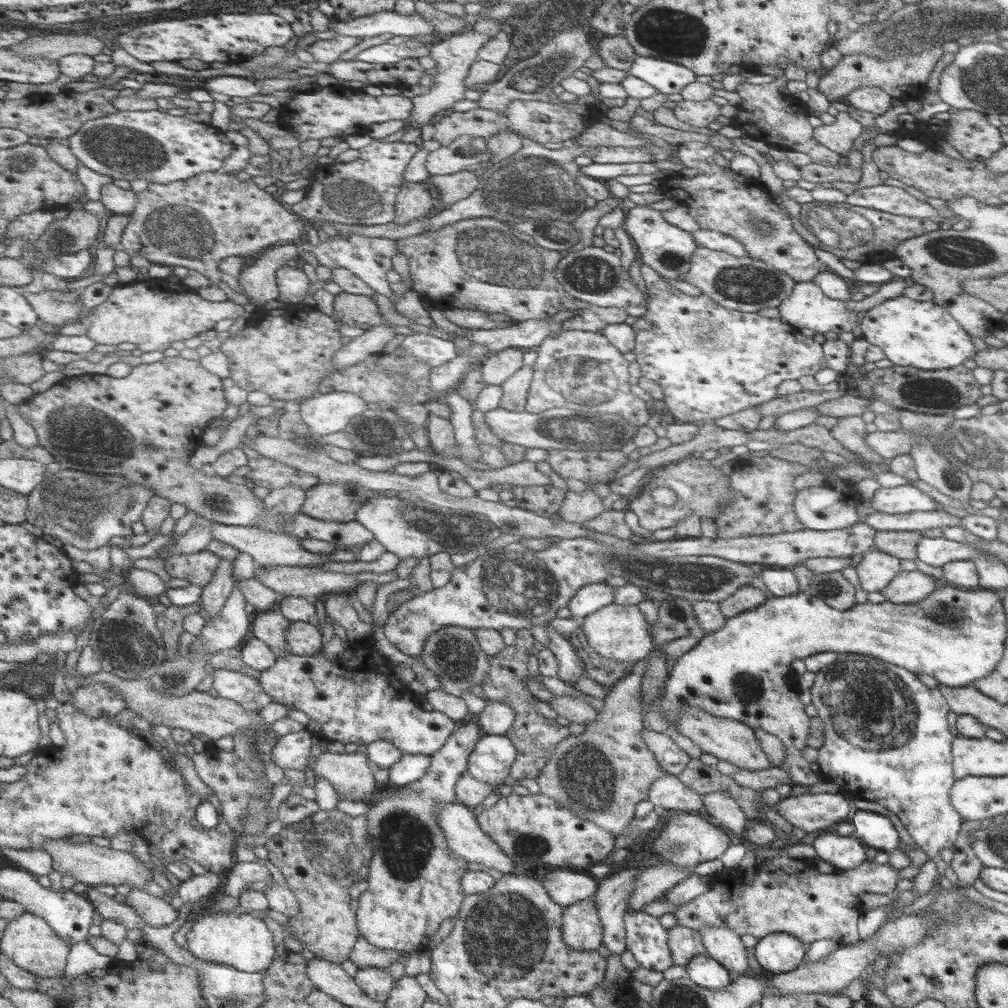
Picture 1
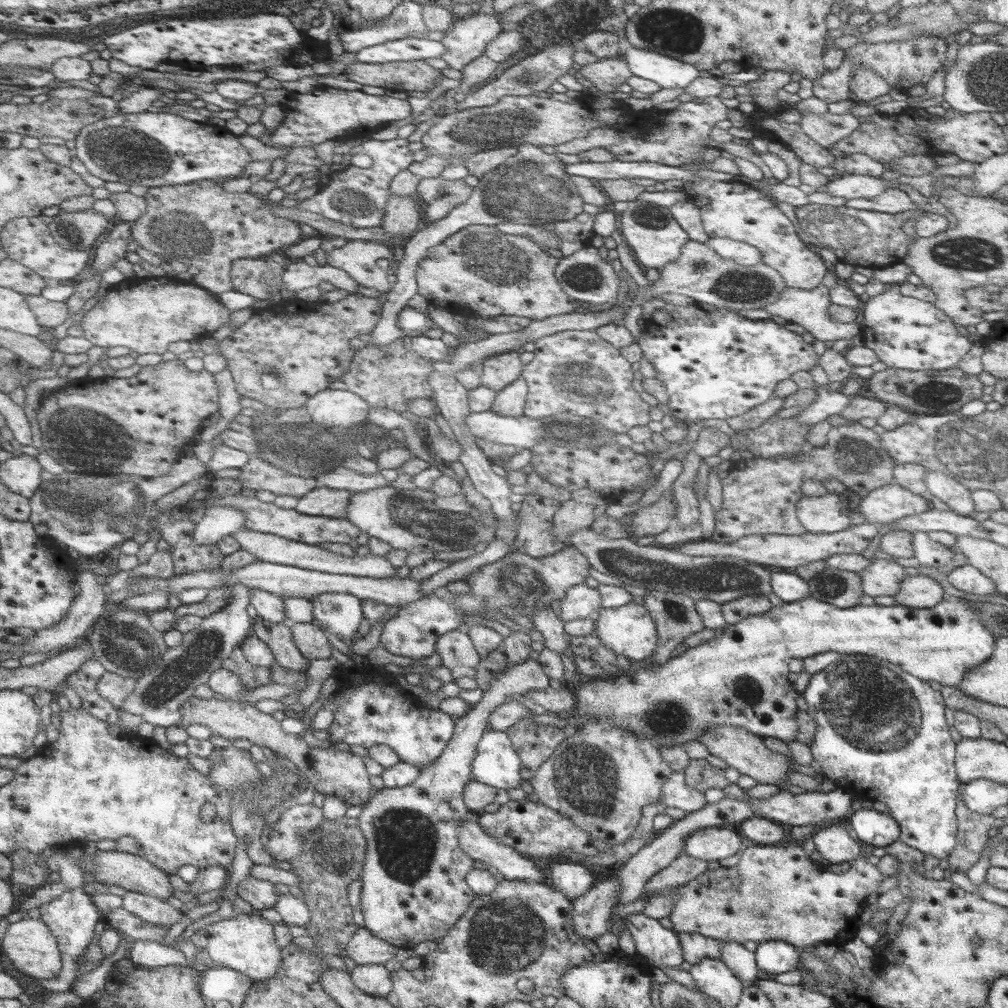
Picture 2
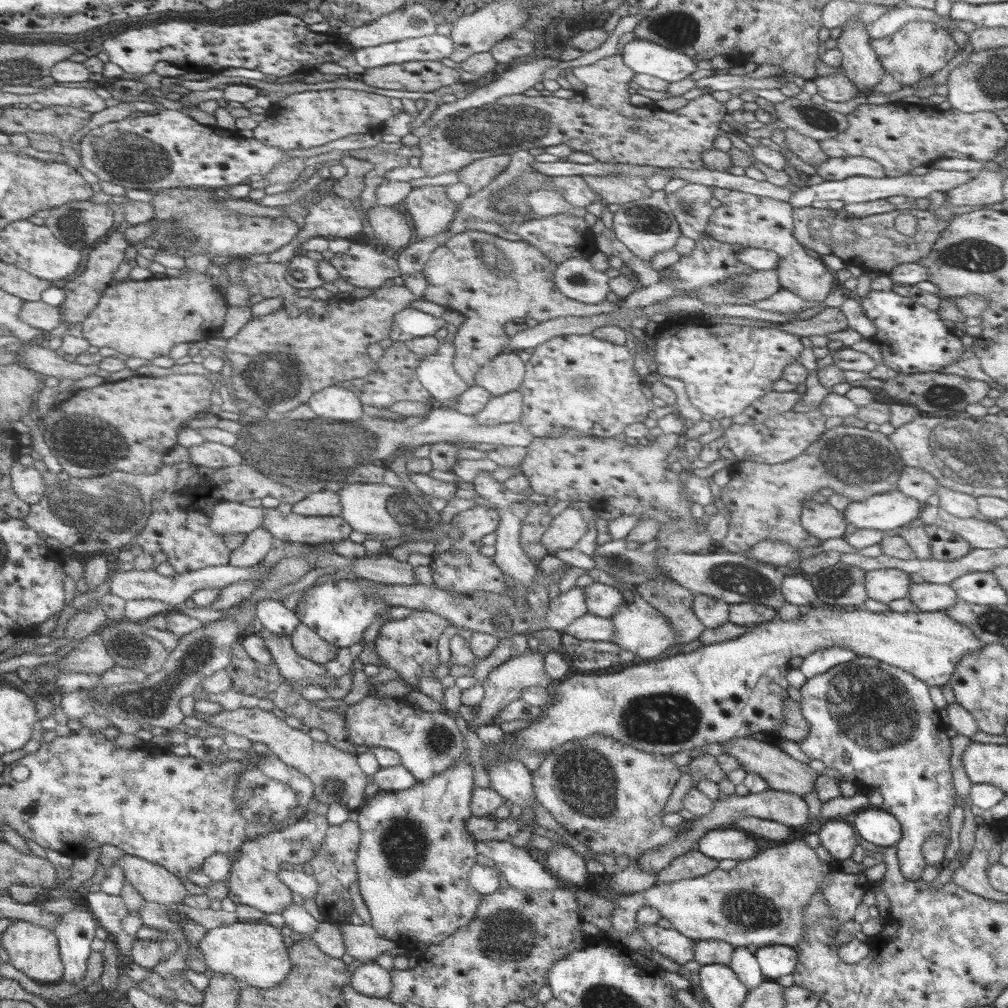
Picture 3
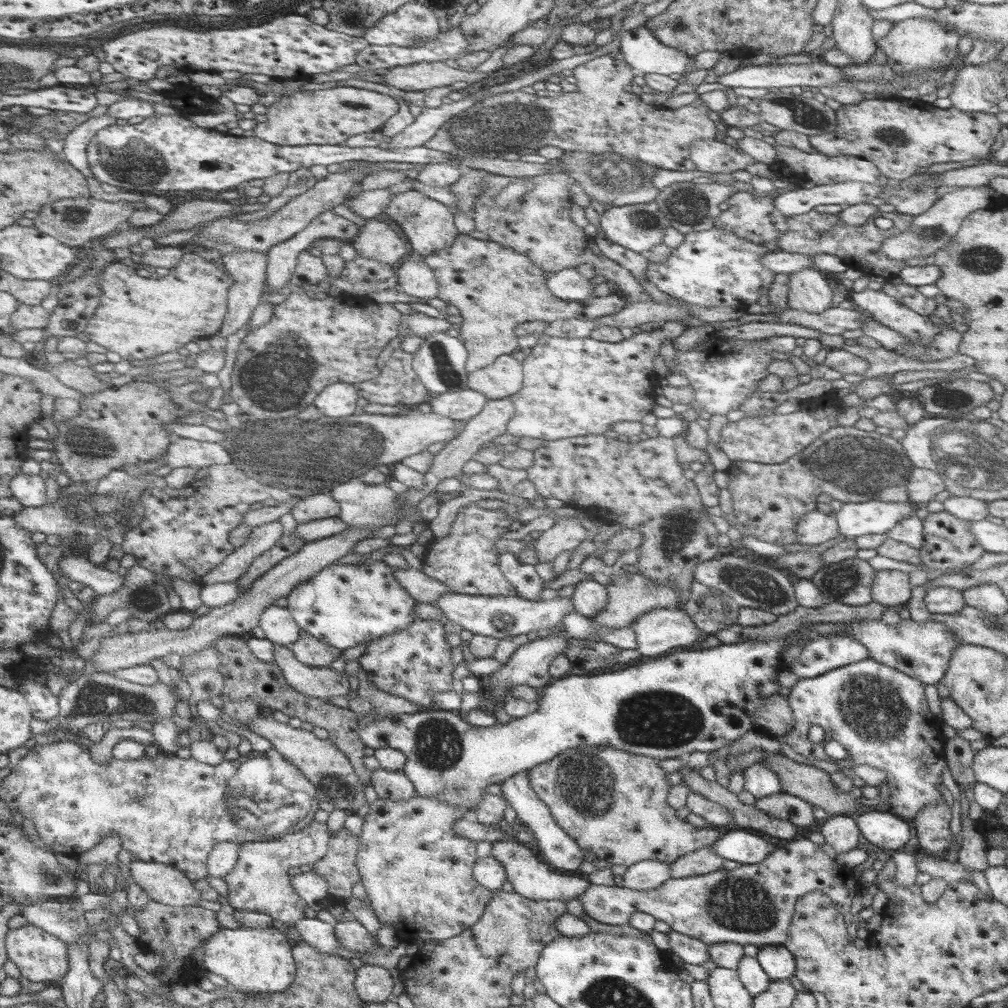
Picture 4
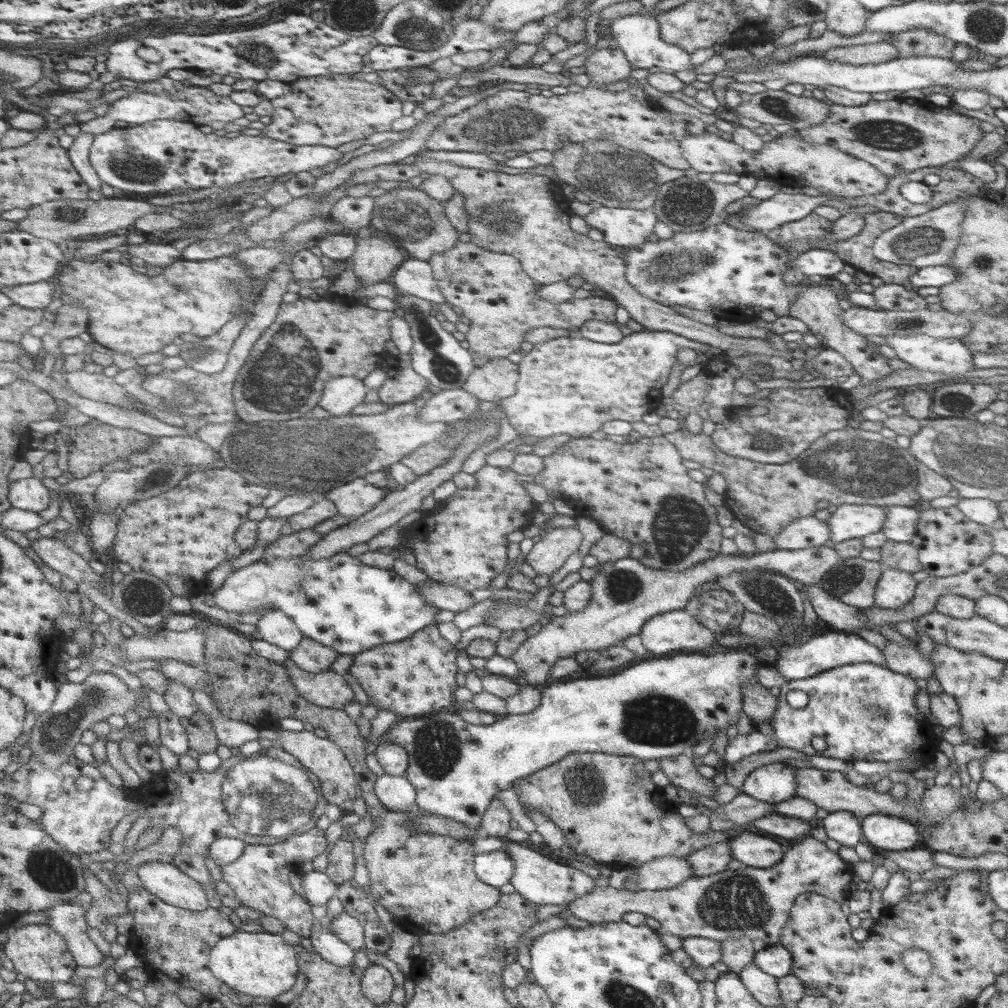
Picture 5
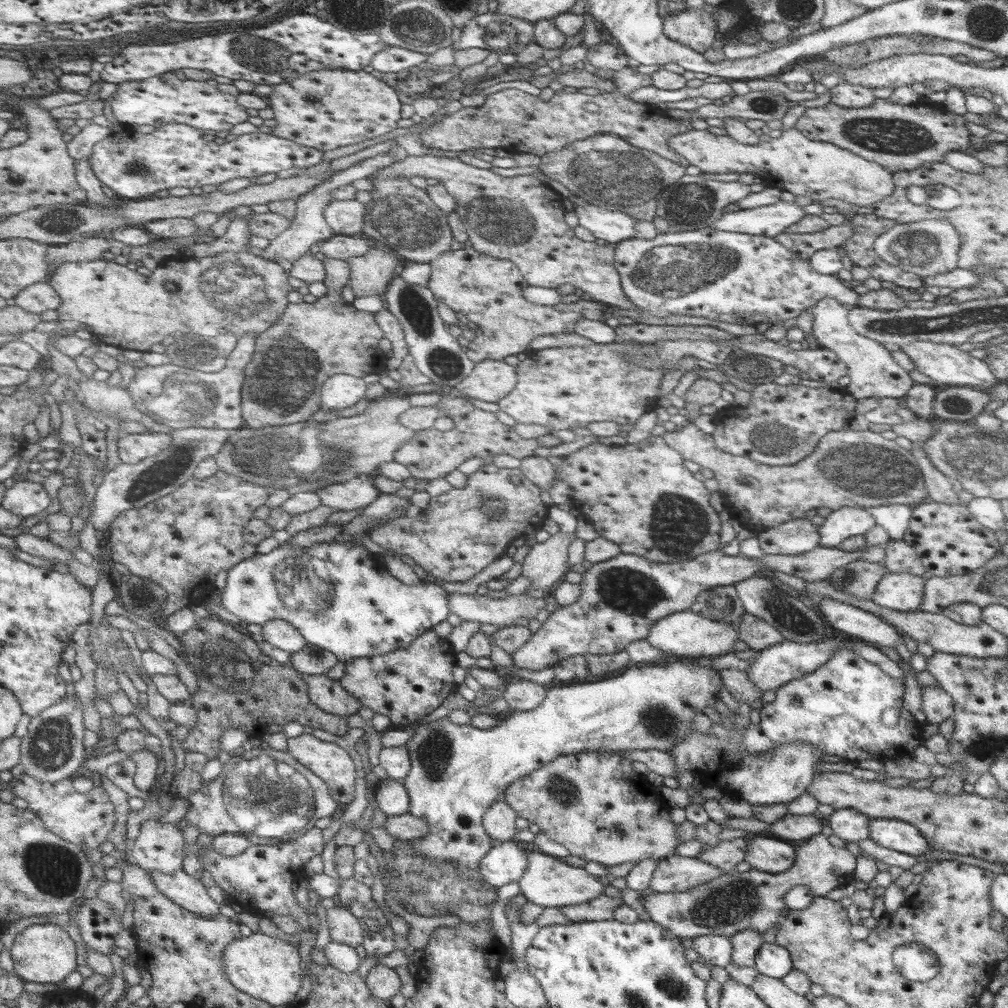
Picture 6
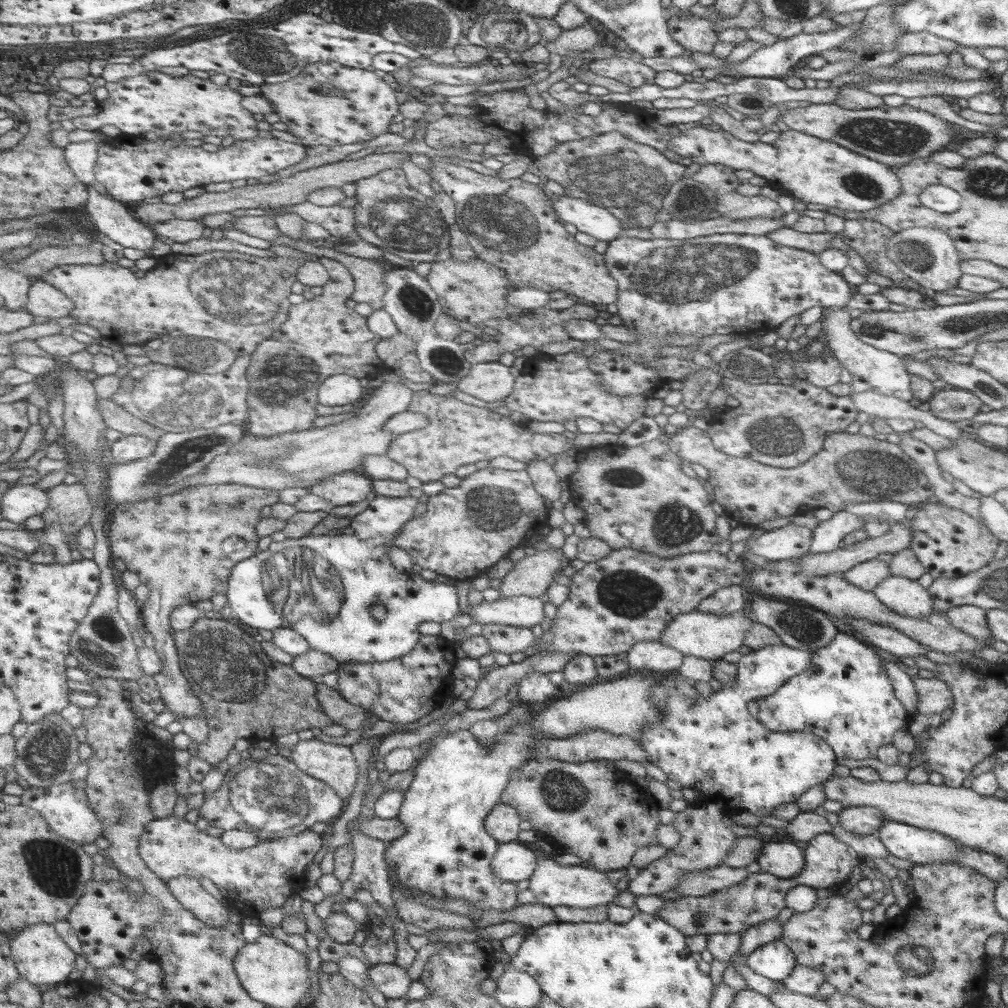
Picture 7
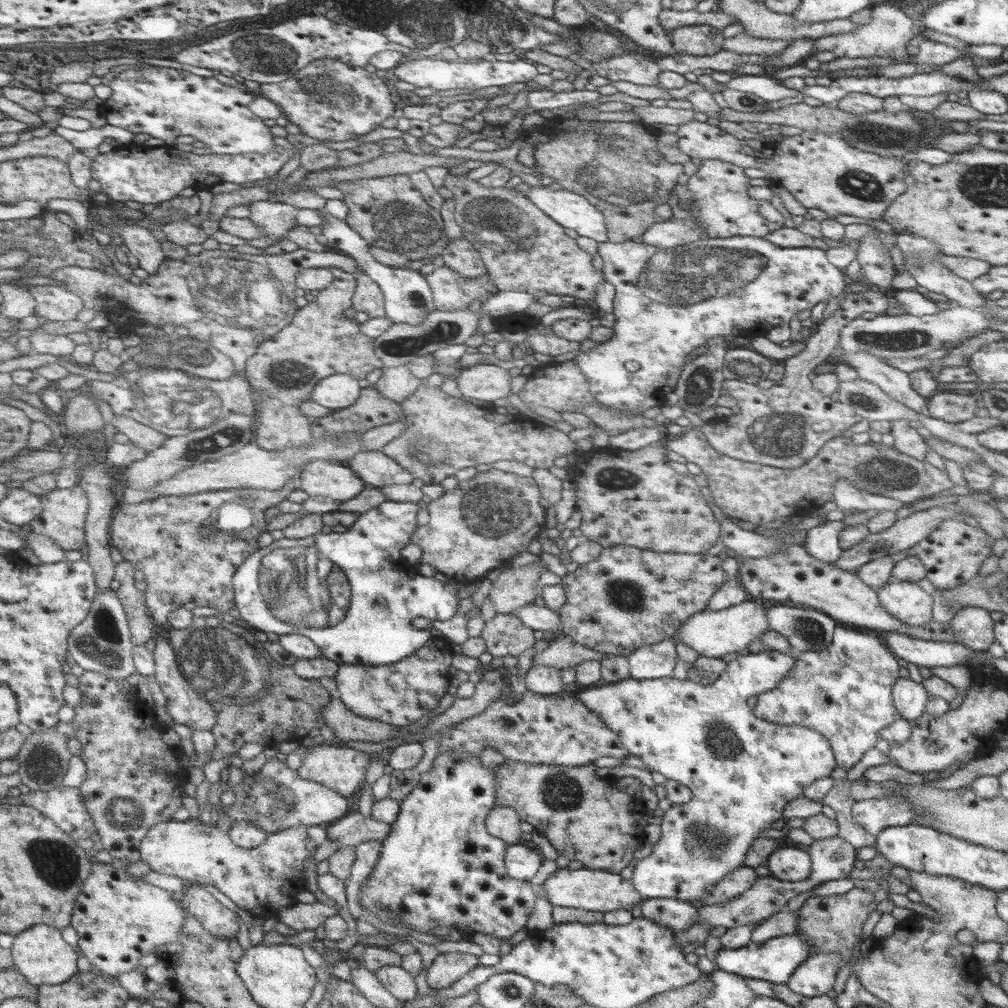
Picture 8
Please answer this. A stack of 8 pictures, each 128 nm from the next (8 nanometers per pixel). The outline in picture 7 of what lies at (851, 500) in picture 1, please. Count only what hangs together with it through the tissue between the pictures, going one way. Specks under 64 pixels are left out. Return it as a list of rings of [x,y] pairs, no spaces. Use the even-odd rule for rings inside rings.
[[[792,523],[765,532],[755,540],[748,539],[745,550],[771,561],[804,557],[810,552],[813,531]]]

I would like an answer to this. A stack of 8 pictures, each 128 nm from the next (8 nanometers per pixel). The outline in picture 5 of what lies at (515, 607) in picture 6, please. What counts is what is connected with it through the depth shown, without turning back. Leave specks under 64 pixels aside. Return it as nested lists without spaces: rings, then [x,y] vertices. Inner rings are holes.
[[[427,581],[417,584],[417,590],[430,604],[438,607],[438,610],[450,610],[458,614],[475,604],[469,592],[452,585],[431,584]]]

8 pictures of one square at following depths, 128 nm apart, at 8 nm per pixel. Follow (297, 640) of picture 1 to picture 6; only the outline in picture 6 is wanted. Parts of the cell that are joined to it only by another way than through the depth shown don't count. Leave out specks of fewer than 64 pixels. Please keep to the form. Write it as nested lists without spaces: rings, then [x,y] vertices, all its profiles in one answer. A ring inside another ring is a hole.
[[[307,643],[300,652],[291,653],[290,666],[302,676],[324,675],[336,667],[340,661],[334,653],[314,644]]]

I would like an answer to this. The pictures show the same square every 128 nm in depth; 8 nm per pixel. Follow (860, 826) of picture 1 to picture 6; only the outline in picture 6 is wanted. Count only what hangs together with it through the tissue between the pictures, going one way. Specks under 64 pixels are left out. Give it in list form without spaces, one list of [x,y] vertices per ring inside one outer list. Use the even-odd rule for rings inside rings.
[[[876,818],[870,820],[869,840],[882,847],[908,854],[920,859],[928,858],[929,848],[926,837],[909,821]]]

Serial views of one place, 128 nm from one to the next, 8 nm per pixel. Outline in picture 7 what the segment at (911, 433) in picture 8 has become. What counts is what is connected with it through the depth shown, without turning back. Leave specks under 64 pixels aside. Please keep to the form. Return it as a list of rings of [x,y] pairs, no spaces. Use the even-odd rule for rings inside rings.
[[[899,433],[900,442],[898,446],[905,449],[910,457],[913,457],[921,467],[925,469],[926,476],[932,483],[932,490],[934,495],[938,498],[938,502],[942,502],[945,506],[961,510],[978,518],[983,522],[982,515],[980,515],[980,501],[978,496],[965,496],[956,491],[953,483],[948,482],[940,472],[939,464],[936,460],[935,450],[921,440],[914,439],[910,433]]]

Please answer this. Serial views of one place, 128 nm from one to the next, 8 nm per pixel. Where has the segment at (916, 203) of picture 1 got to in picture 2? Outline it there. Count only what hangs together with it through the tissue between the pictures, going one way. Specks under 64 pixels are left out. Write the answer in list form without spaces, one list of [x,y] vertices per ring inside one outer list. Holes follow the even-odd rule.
[[[892,187],[886,188],[882,194],[878,194],[874,198],[856,198],[846,201],[845,205],[856,210],[872,210],[872,212],[884,212],[886,214],[898,214],[918,209],[906,192]]]

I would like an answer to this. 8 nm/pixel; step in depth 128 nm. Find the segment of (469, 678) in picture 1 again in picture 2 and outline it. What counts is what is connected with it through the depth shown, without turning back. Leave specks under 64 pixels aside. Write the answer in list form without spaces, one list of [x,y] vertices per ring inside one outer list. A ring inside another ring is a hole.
[[[467,630],[448,632],[437,638],[435,645],[442,667],[448,668],[454,682],[462,677],[475,678],[482,658]]]

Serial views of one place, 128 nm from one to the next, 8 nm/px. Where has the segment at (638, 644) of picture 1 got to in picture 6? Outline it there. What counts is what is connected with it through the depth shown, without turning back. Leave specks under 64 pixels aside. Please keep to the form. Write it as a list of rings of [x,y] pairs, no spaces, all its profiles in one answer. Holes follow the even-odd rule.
[[[688,609],[658,620],[656,624],[653,624],[646,639],[654,648],[668,655],[696,658],[720,656],[734,652],[732,648],[740,635],[736,627],[737,625],[733,623],[721,623],[711,618],[704,618]]]

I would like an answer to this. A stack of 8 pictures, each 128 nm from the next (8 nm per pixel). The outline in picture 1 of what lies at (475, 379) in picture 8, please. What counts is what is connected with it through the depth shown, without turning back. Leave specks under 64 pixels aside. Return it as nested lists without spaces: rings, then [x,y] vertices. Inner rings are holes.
[[[510,348],[487,355],[478,367],[483,380],[487,385],[502,386],[510,376],[522,368],[523,354],[523,349]]]

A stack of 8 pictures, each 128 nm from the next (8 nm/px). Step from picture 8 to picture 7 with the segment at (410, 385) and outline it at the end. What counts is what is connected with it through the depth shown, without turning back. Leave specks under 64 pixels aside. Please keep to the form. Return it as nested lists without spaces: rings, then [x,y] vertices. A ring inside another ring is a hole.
[[[392,371],[383,374],[384,383],[370,400],[364,401],[356,416],[350,420],[344,420],[340,424],[326,426],[324,428],[308,428],[300,432],[286,432],[286,434],[276,434],[270,438],[245,434],[230,448],[226,454],[218,455],[207,465],[208,469],[204,473],[190,475],[185,482],[188,486],[200,486],[200,484],[240,484],[250,485],[254,488],[263,488],[270,491],[281,491],[284,488],[310,487],[320,483],[326,477],[342,474],[346,471],[362,471],[362,459],[364,455],[386,455],[390,443],[396,437],[390,432],[384,432],[384,423],[390,417],[408,410],[411,404],[413,391],[408,389]]]

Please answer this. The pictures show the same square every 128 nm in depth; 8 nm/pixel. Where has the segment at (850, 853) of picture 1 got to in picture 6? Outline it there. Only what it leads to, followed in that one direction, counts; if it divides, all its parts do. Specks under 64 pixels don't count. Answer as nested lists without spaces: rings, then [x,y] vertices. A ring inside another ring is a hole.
[[[842,808],[828,817],[828,825],[832,834],[842,838],[844,842],[860,843],[869,839],[870,820],[870,817],[856,809]]]

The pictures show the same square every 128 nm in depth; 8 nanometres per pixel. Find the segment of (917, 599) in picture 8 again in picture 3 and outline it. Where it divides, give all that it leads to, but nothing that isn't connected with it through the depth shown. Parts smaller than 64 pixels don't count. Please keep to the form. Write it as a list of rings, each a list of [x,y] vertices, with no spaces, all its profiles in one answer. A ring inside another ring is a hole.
[[[878,568],[865,572],[865,589],[872,600],[888,604],[892,600],[900,600],[909,596],[910,575],[902,570]]]

